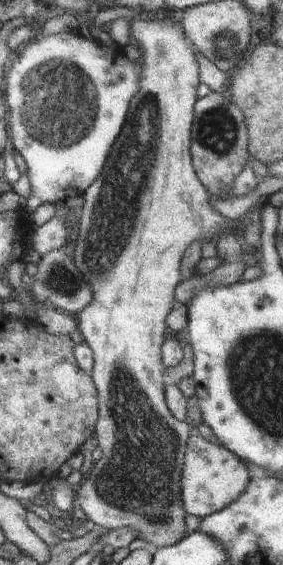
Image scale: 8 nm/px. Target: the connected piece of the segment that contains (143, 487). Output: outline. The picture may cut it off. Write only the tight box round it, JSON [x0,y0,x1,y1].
[73,16,232,546]

